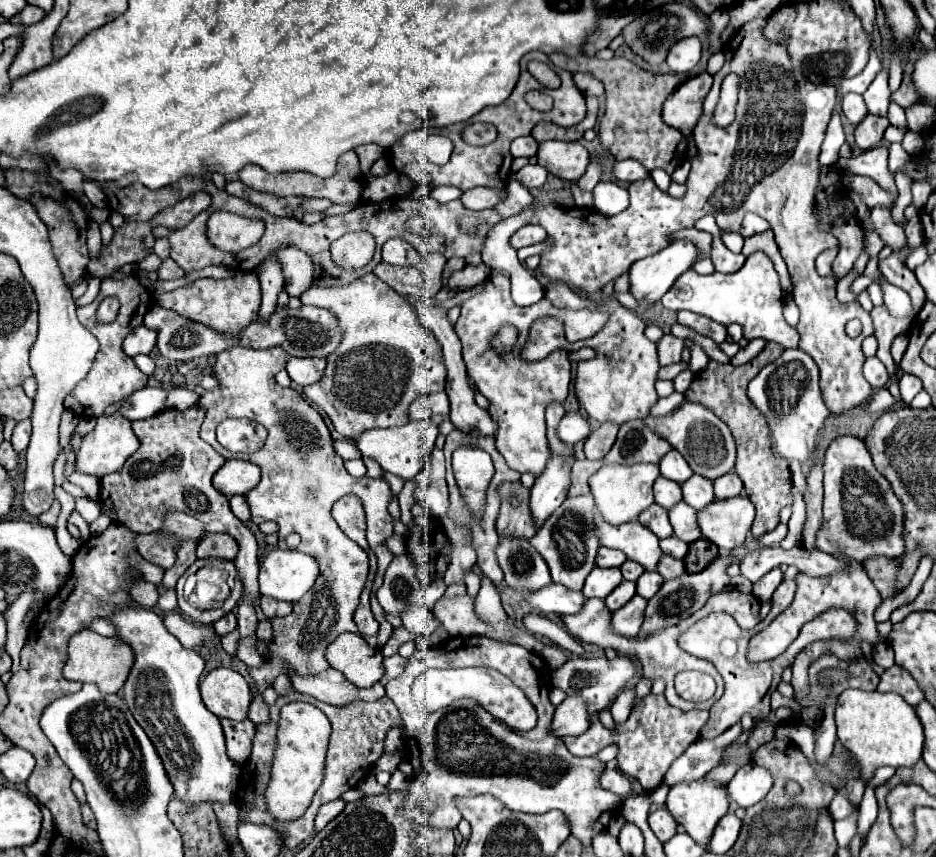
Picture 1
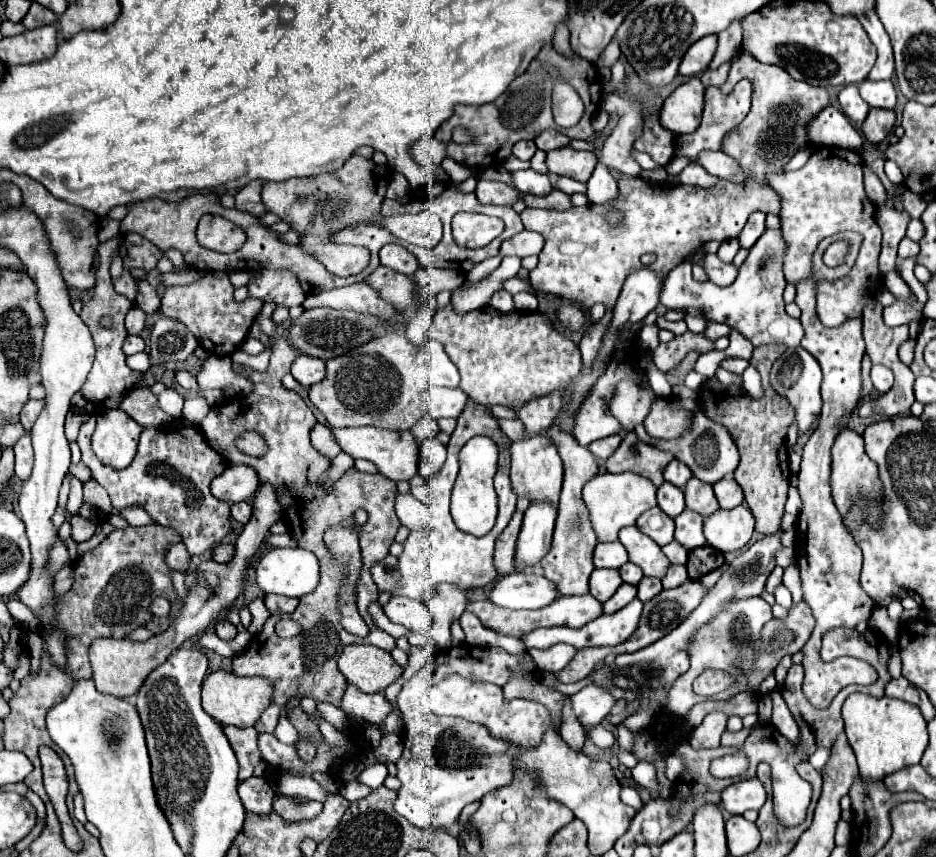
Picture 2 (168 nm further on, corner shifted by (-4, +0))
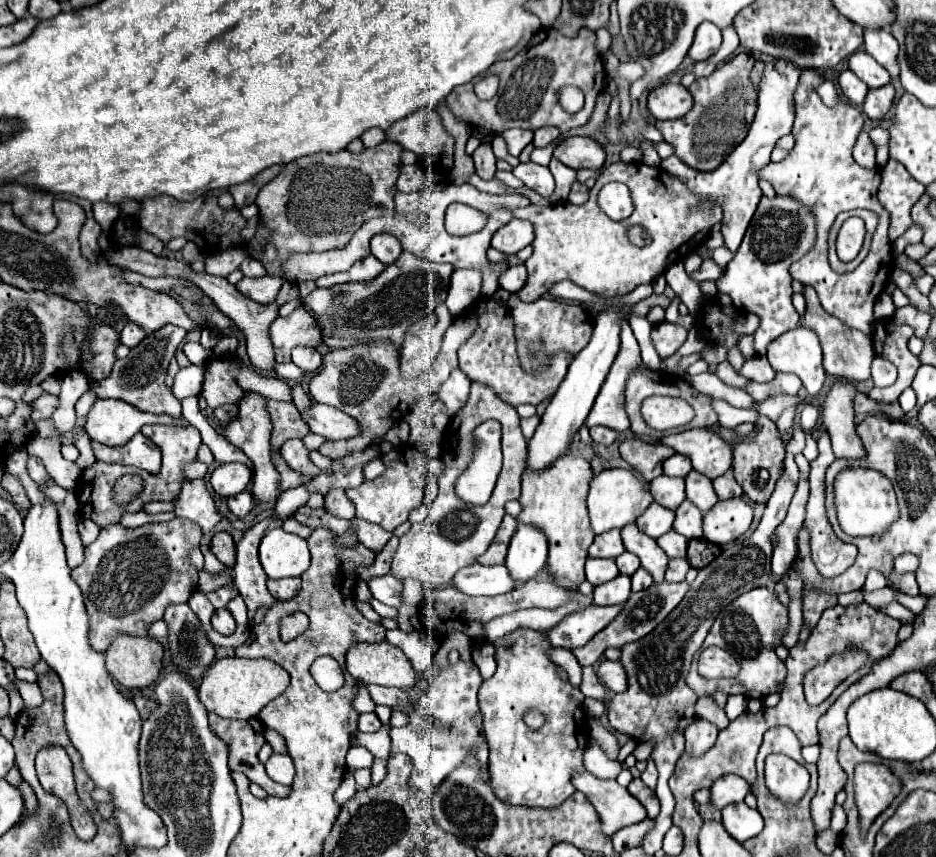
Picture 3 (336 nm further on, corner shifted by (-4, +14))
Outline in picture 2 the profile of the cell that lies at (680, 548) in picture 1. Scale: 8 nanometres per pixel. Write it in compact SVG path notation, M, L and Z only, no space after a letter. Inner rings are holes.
M676 540L666 544L666 546L662 546L662 552L666 554L666 558L672 564L686 564L686 560L688 560L688 550L680 542L676 542Z

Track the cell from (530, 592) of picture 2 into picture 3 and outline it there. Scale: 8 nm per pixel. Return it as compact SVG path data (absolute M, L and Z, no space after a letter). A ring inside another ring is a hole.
M472 564L454 574L452 586L468 596L494 596L494 594L506 594L514 590L514 586L518 584L514 584L504 564L500 566Z

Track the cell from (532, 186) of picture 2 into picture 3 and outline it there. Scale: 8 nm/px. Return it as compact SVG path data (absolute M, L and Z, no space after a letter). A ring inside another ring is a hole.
M526 162L526 164L518 164L512 170L512 174L516 178L520 178L526 188L538 192L544 198L550 198L550 194L554 192L554 178L552 178L550 170L544 166L538 166L534 162Z

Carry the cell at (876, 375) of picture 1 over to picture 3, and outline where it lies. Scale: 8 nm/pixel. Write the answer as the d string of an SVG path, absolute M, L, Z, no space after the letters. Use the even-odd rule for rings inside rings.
M876 356L872 362L872 380L874 380L874 386L878 386L878 388L886 388L886 386L894 384L896 366L892 362L884 360L882 356Z

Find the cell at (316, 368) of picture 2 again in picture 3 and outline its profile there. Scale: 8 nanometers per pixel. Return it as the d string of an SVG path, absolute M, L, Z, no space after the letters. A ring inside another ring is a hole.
M298 346L292 350L292 362L296 366L300 366L306 372L316 372L322 366L322 356L316 348L306 348L306 346Z

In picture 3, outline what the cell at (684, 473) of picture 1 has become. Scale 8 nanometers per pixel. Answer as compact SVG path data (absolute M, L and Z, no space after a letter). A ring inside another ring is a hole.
M674 454L674 456L670 456L670 458L664 462L664 474L666 474L666 476L680 476L680 478L684 478L690 470L692 470L692 464L690 464L690 460L688 460L686 456L682 456L682 454Z

